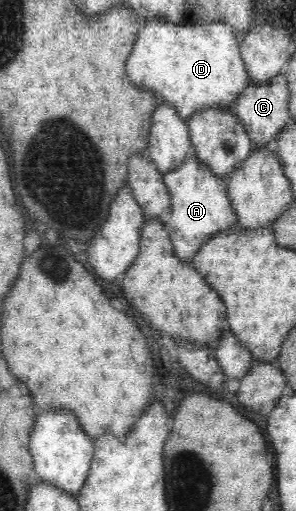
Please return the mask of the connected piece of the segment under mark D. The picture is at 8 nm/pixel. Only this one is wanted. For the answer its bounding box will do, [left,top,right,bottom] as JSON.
[126,20,249,123]

